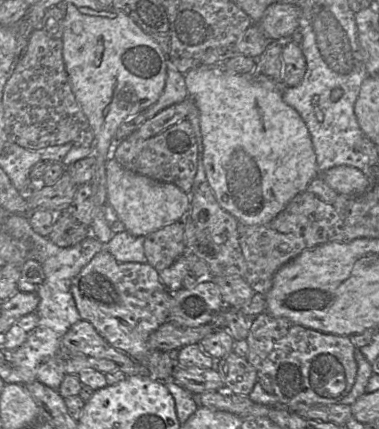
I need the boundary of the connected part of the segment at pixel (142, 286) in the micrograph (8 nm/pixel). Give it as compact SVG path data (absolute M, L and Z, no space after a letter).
M103 250L74 277L72 295L82 320L90 322L110 346L126 353L141 365L147 363L147 356L151 352L148 339L168 321L172 299L172 293L164 286L154 267L148 263L118 262Z

